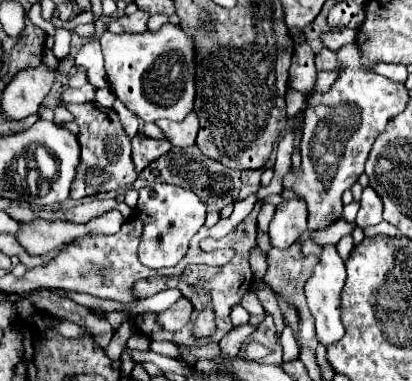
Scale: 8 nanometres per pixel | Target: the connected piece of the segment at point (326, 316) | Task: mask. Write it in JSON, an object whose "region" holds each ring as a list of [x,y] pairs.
{"region":[[[325,245],[319,257],[319,263],[313,269],[313,275],[305,283],[305,297],[315,317],[317,338],[325,347],[339,341],[345,334],[345,328],[341,325],[341,311],[339,311],[339,297],[341,297],[343,285],[345,285],[345,263],[339,257],[335,245]]]}

